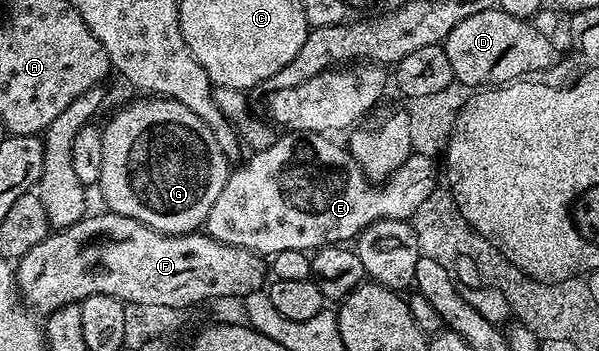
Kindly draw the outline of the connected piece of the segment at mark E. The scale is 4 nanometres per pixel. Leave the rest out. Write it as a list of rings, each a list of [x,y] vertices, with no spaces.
[[[286,132],[281,135],[283,138],[275,137],[269,146],[263,146],[253,151],[254,155],[243,164],[242,167],[231,169],[230,178],[224,184],[224,189],[220,192],[220,196],[216,196],[216,204],[212,204],[212,212],[208,212],[204,223],[205,233],[211,238],[222,242],[224,245],[239,246],[242,249],[251,250],[254,254],[261,256],[273,256],[280,252],[288,252],[289,250],[305,250],[313,252],[319,250],[321,246],[337,246],[339,244],[350,244],[357,239],[362,230],[366,226],[371,226],[374,222],[379,222],[381,218],[391,218],[392,220],[407,221],[412,216],[412,212],[418,207],[418,202],[426,197],[430,192],[430,186],[433,186],[433,171],[431,169],[432,163],[435,161],[433,157],[428,155],[420,155],[410,153],[408,160],[404,160],[404,164],[400,164],[400,168],[396,168],[396,172],[392,172],[392,176],[387,178],[385,182],[381,183],[377,188],[370,188],[374,190],[366,190],[368,187],[368,179],[362,173],[358,162],[351,156],[349,149],[345,145],[337,146],[336,143],[330,142],[329,137],[326,136],[302,136],[299,137],[297,133]]]

